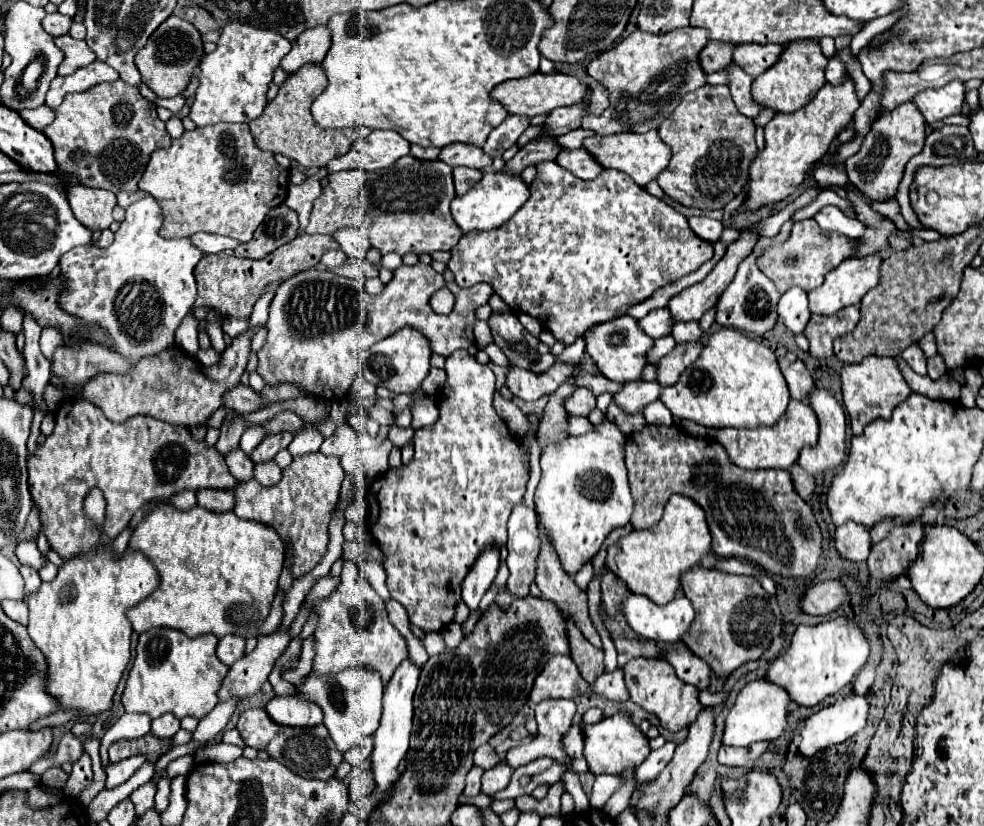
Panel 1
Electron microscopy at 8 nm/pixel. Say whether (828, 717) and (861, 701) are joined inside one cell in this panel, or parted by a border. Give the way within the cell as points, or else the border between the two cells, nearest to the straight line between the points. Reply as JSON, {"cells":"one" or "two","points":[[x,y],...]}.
{"cells":"one","points":[[844,714]]}

